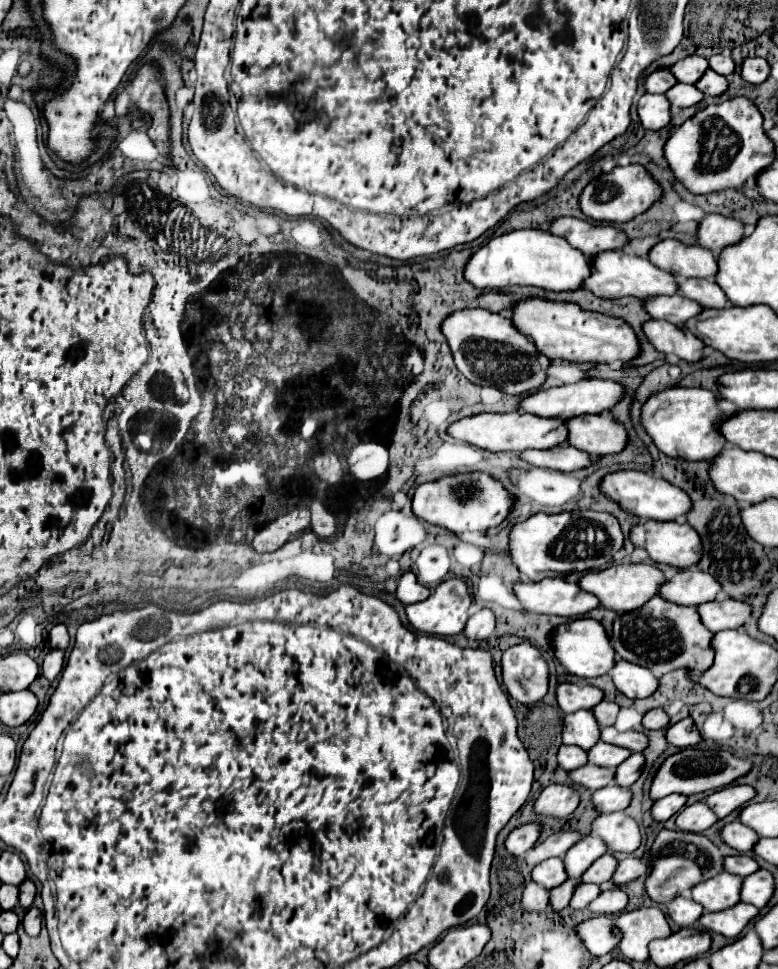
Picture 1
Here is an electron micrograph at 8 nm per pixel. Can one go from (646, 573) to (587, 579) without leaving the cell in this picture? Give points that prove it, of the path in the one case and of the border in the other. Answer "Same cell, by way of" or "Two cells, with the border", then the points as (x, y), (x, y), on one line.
Same cell, by way of (616, 583)

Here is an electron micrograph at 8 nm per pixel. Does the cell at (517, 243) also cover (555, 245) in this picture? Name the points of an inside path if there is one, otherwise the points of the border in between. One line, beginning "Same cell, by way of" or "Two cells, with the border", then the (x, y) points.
Same cell, by way of (536, 246)

